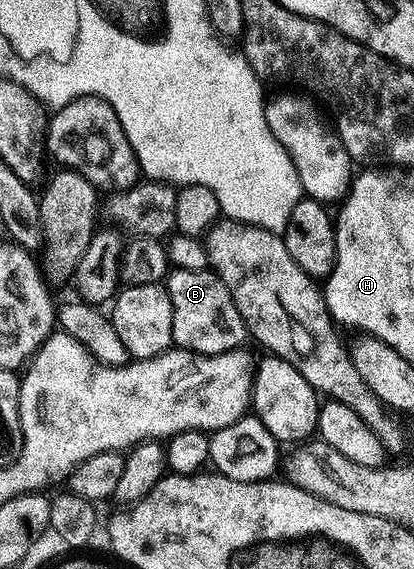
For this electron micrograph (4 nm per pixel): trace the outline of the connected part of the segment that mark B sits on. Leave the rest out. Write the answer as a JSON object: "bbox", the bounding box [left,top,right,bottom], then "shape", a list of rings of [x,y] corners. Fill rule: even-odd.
{"bbox":[164,269,247,354],"shape":[[[171,269],[164,282],[172,300],[173,345],[197,354],[223,354],[247,341],[246,321],[240,316],[228,288],[213,270]]]}

